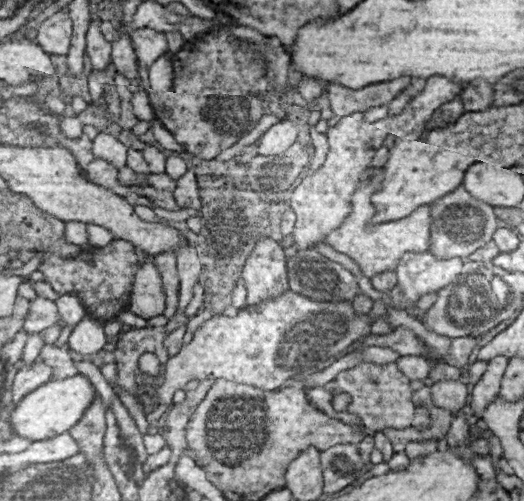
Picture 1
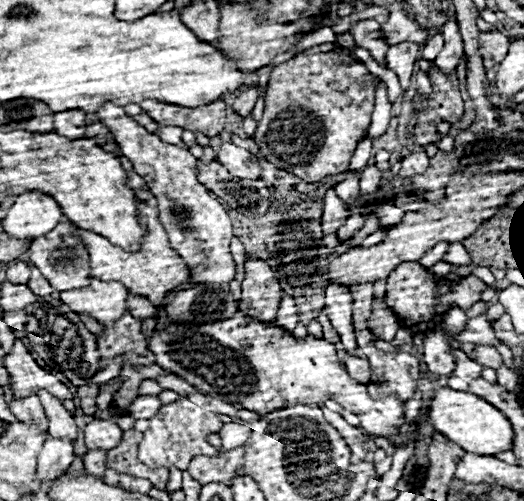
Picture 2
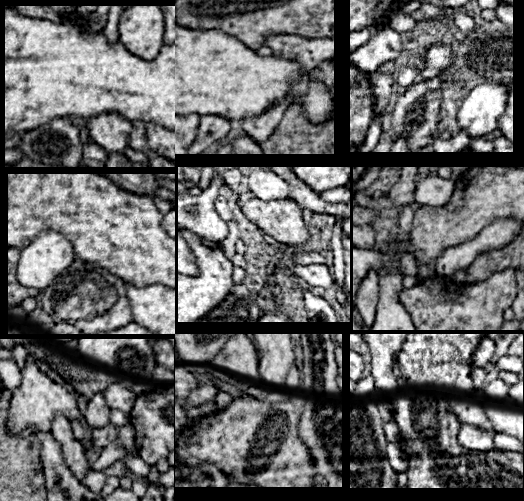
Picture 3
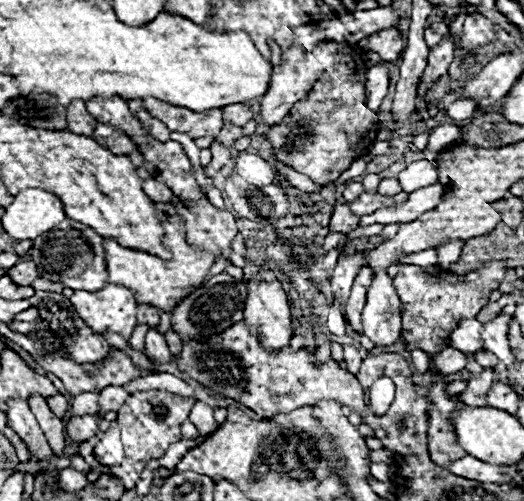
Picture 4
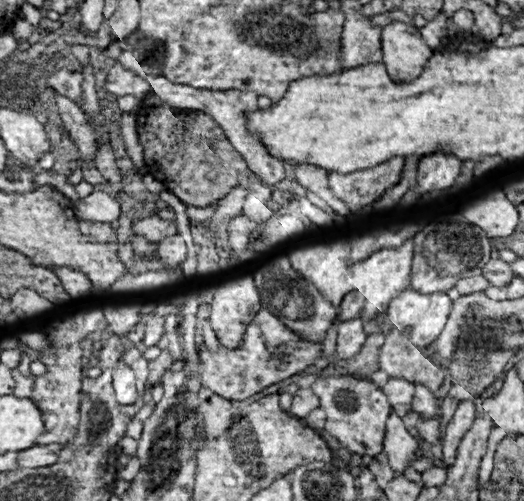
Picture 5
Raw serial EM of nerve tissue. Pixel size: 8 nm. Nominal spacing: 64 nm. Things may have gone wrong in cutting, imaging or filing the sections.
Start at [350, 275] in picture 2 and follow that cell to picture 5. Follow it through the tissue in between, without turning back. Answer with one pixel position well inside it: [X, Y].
[44, 227]

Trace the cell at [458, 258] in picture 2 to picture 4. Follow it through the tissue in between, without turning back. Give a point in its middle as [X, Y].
[449, 254]

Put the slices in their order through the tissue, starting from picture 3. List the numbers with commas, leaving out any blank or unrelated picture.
3, 5, 4, 1, 2

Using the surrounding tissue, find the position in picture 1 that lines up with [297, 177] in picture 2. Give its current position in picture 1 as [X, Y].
[225, 152]

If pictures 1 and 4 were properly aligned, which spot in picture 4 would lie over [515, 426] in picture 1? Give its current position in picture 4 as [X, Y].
[17, 456]

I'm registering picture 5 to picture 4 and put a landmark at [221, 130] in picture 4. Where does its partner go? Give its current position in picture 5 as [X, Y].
[323, 191]

